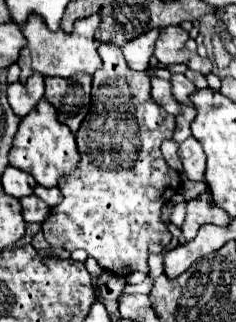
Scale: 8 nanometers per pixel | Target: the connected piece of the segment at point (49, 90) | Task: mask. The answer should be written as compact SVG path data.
M78 74L70 80L62 80L60 76L46 78L44 98L56 106L60 122L64 122L74 134L90 110L90 88L90 74Z

